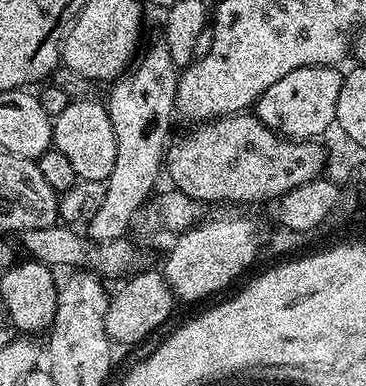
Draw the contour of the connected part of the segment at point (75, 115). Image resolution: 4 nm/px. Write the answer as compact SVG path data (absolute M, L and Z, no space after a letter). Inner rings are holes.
M77 97L53 119L53 147L75 168L78 180L106 181L114 168L116 135L111 125L109 108L93 97Z

